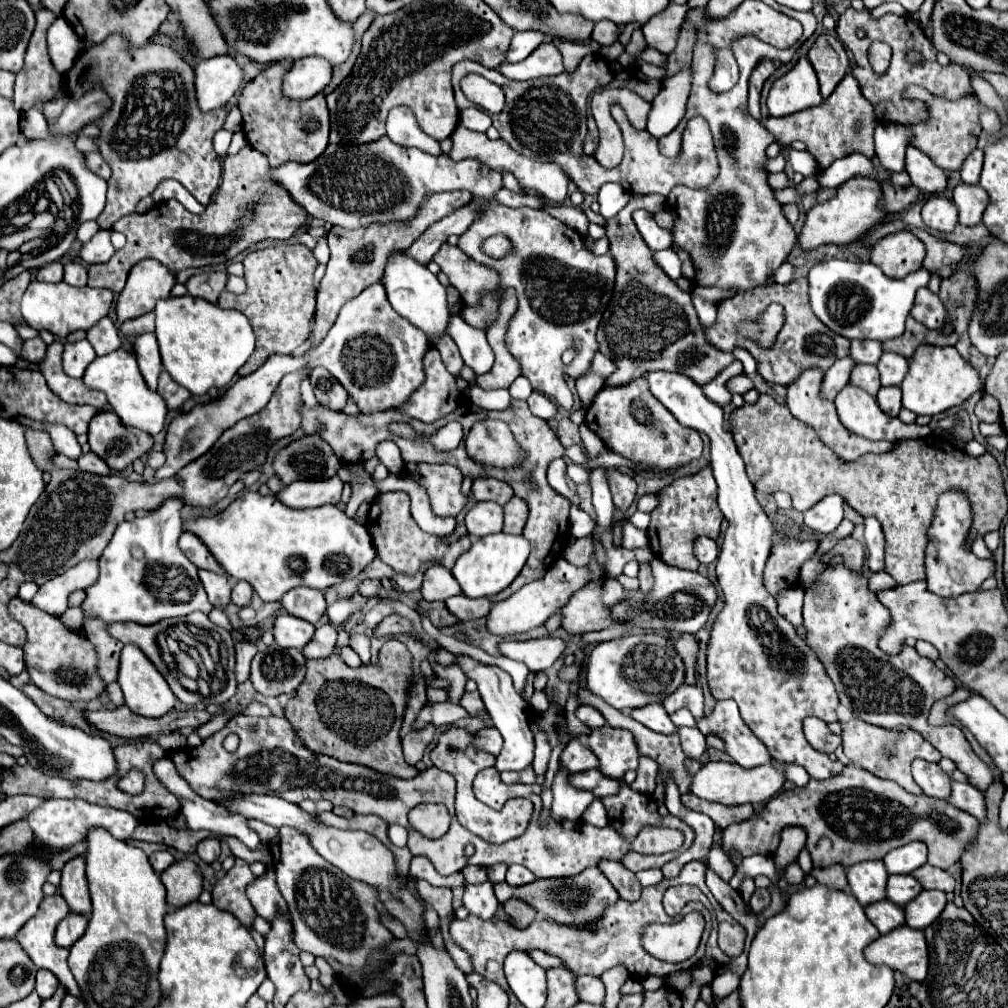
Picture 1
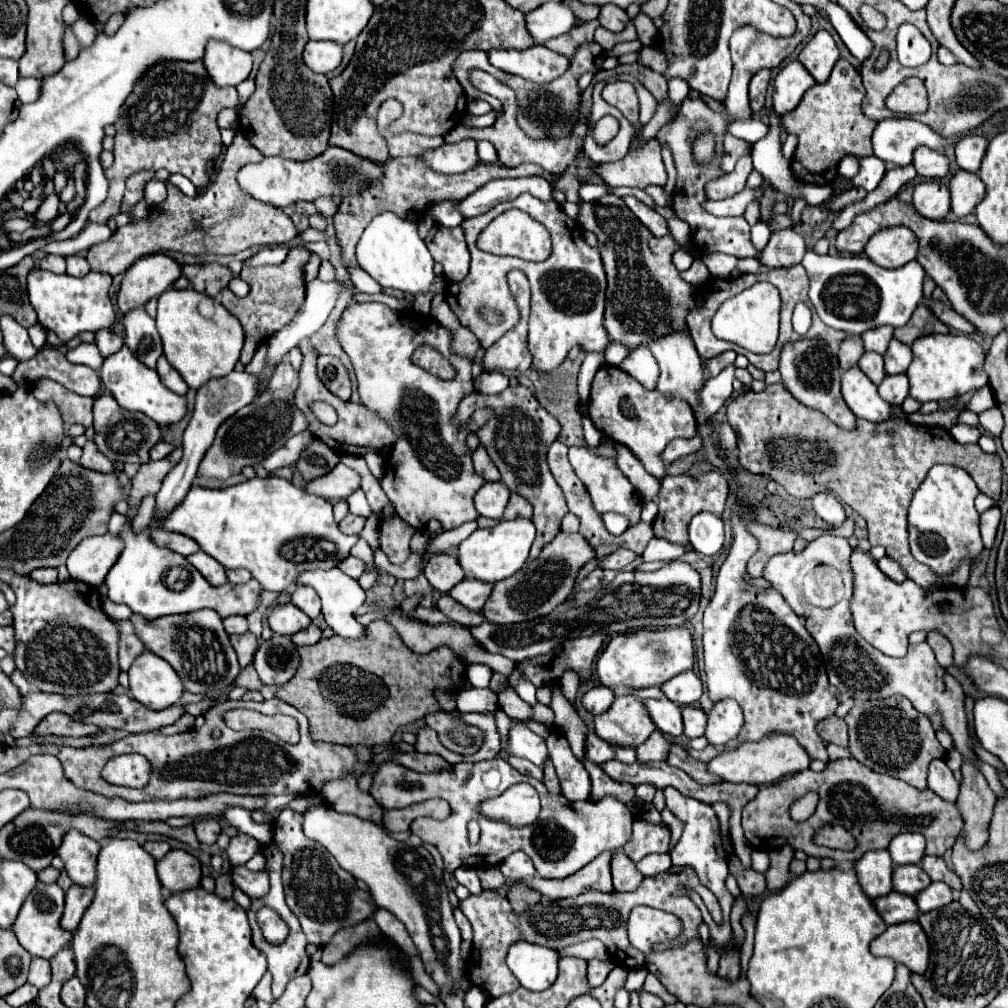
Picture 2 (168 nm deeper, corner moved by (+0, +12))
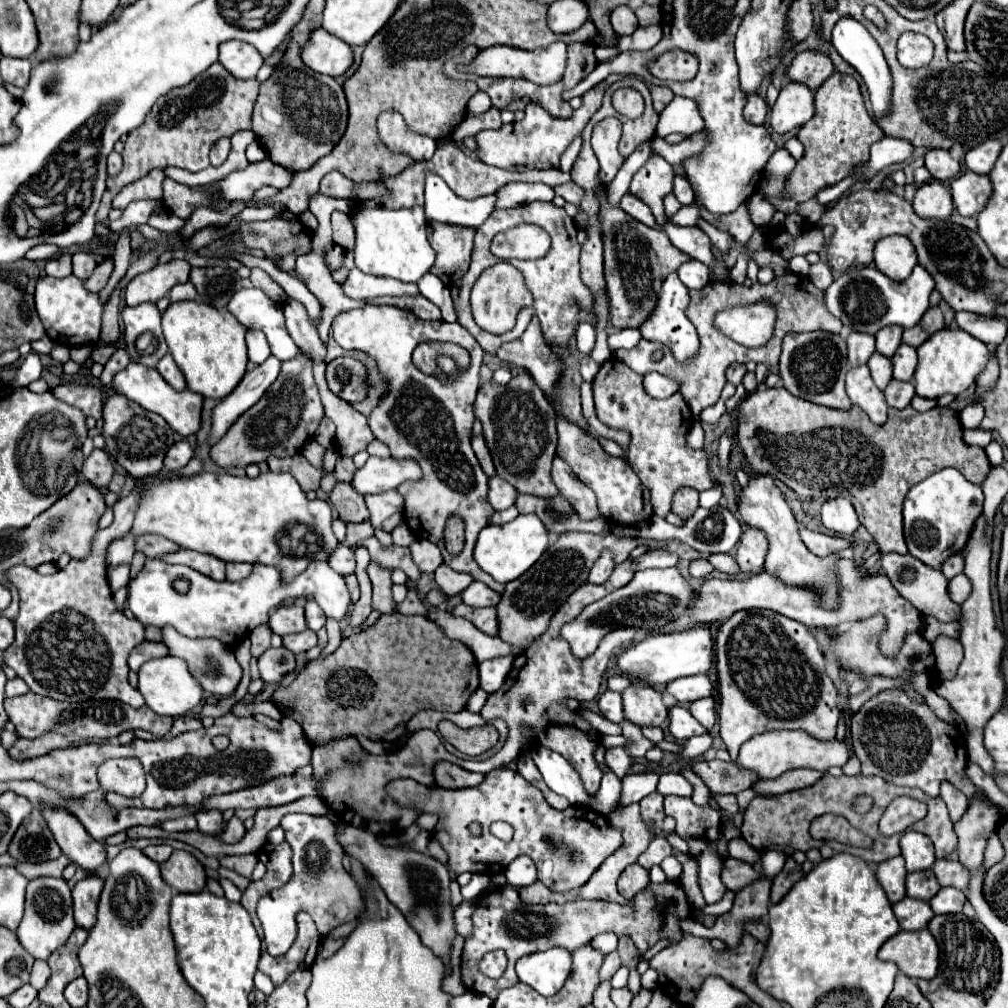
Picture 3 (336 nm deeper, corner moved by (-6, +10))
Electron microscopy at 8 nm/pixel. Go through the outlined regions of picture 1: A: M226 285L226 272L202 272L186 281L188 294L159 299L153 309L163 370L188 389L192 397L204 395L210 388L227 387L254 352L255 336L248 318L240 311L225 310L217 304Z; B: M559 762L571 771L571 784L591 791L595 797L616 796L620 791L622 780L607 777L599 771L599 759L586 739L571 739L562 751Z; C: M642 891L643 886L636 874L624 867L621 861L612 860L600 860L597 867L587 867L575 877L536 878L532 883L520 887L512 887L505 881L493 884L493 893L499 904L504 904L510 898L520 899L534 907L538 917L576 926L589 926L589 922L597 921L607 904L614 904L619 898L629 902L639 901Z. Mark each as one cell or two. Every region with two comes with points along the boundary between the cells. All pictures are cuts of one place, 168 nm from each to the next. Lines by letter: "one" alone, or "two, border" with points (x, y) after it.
A: two, border (188, 294), (202, 299), (216, 304)
B: two, border (598, 768), (584, 771), (571, 773)
C: two, border (597, 866), (609, 882), (619, 897)

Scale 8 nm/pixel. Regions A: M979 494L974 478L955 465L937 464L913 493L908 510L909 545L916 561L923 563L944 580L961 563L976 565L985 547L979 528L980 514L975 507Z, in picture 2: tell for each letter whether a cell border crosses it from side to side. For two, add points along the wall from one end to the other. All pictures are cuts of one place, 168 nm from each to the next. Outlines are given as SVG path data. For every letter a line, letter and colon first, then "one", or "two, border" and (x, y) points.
A: one

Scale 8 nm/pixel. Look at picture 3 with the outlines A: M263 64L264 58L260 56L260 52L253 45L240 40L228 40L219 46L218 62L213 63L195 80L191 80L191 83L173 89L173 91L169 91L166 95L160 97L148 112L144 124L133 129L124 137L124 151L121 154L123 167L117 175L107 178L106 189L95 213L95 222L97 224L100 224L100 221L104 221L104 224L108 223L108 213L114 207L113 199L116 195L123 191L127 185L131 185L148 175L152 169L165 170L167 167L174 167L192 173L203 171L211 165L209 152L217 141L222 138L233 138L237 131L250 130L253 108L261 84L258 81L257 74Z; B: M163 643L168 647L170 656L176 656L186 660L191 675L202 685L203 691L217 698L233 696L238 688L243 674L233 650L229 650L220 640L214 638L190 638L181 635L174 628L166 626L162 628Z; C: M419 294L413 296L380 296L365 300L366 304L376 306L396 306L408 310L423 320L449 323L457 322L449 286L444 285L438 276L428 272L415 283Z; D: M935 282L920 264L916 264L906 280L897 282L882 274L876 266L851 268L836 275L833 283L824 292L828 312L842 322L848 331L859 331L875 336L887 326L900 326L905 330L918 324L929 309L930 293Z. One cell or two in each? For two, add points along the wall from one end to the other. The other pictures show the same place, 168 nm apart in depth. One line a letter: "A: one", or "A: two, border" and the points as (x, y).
A: two, border (218, 62), (235, 77), (256, 78)
B: one
C: two, border (419, 294), (427, 298), (439, 310), (441, 319)
D: one

